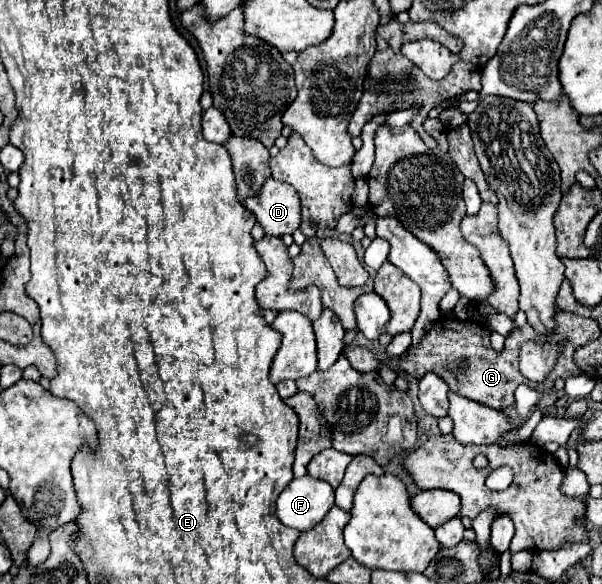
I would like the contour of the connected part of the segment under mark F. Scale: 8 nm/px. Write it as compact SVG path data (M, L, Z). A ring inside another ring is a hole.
M312 476L294 478L276 500L276 516L282 524L300 532L314 528L334 504L334 488Z

